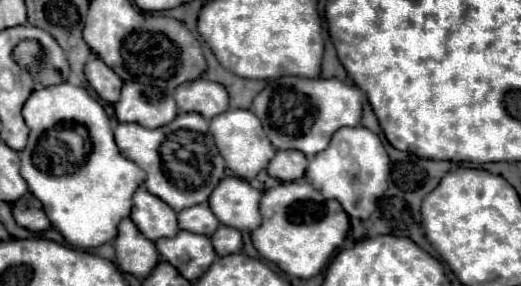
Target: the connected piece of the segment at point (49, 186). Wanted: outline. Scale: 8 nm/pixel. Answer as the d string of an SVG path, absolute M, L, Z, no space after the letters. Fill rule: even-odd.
M60 83L34 91L22 109L26 125L30 127L30 139L26 149L20 153L22 177L30 191L44 205L52 227L58 229L64 239L76 249L90 249L112 241L118 235L118 223L130 215L132 195L146 181L146 173L134 163L120 155L114 141L112 120L84 87ZM60 113L62 117L54 117ZM60 121L76 121L86 125L90 131L90 151L76 157L74 151L60 143L52 143L46 133Z

